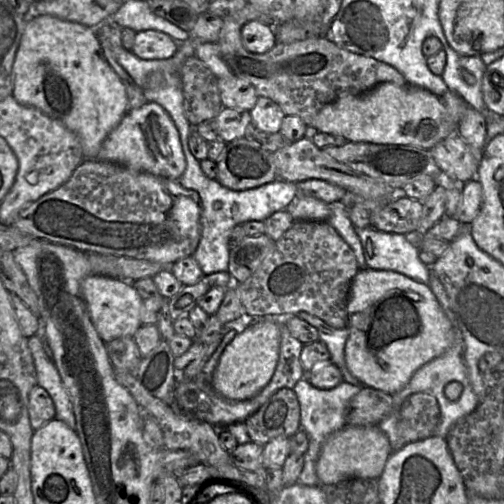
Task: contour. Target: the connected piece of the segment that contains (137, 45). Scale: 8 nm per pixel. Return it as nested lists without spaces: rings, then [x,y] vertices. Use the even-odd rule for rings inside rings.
[[[145,30],[136,33],[132,53],[144,60],[158,60],[173,57],[179,43],[164,32]]]

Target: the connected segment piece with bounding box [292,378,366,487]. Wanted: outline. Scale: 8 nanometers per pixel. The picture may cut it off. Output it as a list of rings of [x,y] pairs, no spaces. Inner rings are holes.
[[[306,378],[300,379],[292,389],[298,399],[300,406],[300,426],[306,432],[309,447],[304,454],[304,465],[299,476],[299,484],[314,487],[321,486],[316,474],[316,463],[320,450],[329,437],[346,426],[346,411],[351,399],[366,386],[354,386],[343,381],[330,390],[322,390],[311,385]]]

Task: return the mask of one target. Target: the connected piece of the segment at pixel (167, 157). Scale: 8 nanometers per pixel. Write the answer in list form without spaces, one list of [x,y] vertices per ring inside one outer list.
[[[155,102],[128,110],[119,125],[104,140],[96,159],[172,180],[178,180],[186,169],[186,159],[175,123],[167,111]]]

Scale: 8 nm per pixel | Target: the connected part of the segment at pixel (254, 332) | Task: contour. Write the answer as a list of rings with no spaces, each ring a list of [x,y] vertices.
[[[261,318],[239,332],[226,346],[212,376],[213,389],[232,400],[245,400],[261,392],[270,382],[280,351],[280,325],[272,318]]]

